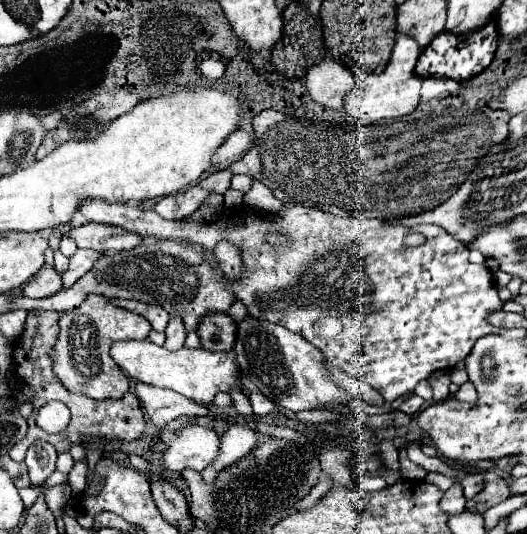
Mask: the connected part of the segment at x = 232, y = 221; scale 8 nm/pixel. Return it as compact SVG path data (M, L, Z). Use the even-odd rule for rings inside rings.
M91 199L91 203L83 203L79 211L87 217L87 221L115 225L141 237L199 245L205 259L213 267L217 263L213 257L215 245L219 241L235 245L241 249L243 273L241 277L227 281L227 287L247 307L247 315L299 333L323 351L331 367L337 367L343 373L375 387L383 395L385 405L391 405L395 399L413 391L415 385L431 373L453 369L471 353L475 339L489 335L491 329L495 333L497 329L507 331L503 327L493 327L487 321L489 313L503 309L493 273L485 265L469 263L469 249L437 225L403 227L391 225L385 219L337 217L317 207L303 207L299 203L285 203L281 211L265 217L245 205L239 205L225 209L219 219L213 219L211 223L167 221L155 211L129 207L125 203L99 203L95 199ZM271 233L281 233L287 241L283 245L269 245L267 235Z

